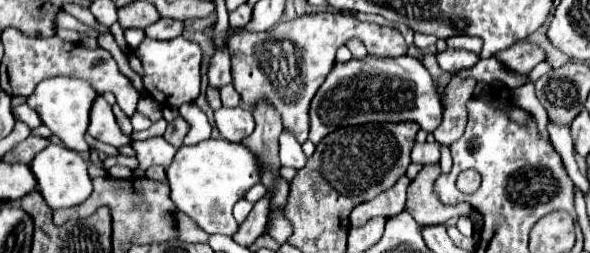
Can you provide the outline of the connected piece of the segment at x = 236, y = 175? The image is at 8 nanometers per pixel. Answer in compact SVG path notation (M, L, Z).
M219 138L205 140L197 146L181 146L173 164L167 168L171 200L179 212L195 220L207 234L231 236L237 230L231 210L251 186L261 182L261 170L261 162L245 144L233 144Z

